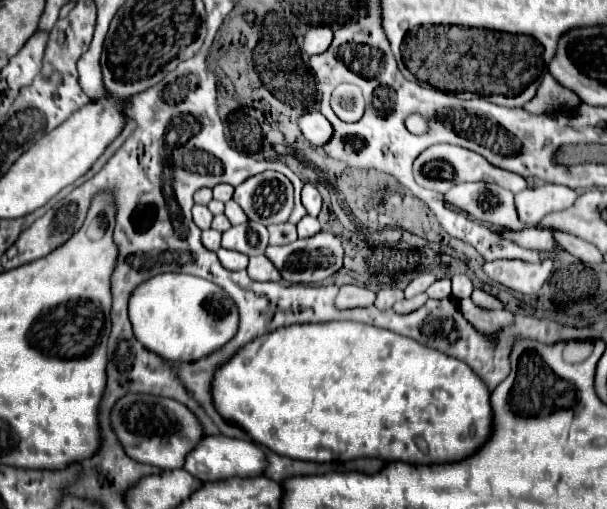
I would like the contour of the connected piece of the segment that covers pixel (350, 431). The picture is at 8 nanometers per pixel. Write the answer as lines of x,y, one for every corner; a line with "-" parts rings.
326,322
326,324
292,324
270,334
264,334
244,348
240,348
216,374
212,386
212,398
216,402
218,412
228,422
238,424
246,430
254,442
270,448
276,454
296,458
296,460
310,460
310,462
346,462
354,458
382,458
384,462
406,462
406,464
452,464
462,458
470,458
476,450
488,442
492,436
492,406
490,406
490,392
486,384
470,372
470,366
462,360
446,356
434,348
426,348
412,338
394,334
384,328
358,324
358,322

